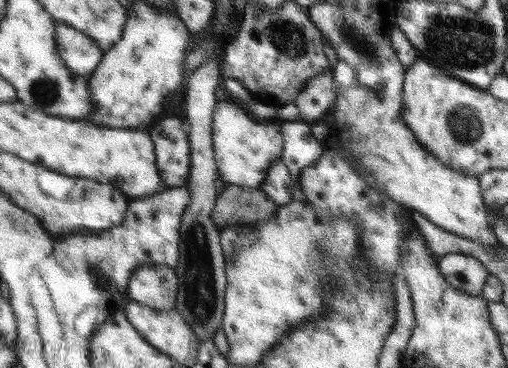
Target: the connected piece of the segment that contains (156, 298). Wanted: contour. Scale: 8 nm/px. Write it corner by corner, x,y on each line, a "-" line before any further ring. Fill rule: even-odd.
161,264
141,265
129,276
127,293
135,302
156,310
175,308
177,276
174,268

